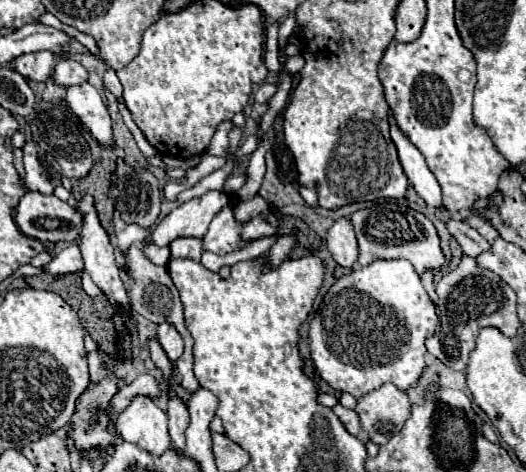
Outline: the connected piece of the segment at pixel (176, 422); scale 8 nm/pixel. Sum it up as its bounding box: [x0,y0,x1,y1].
[168,389,190,455]

